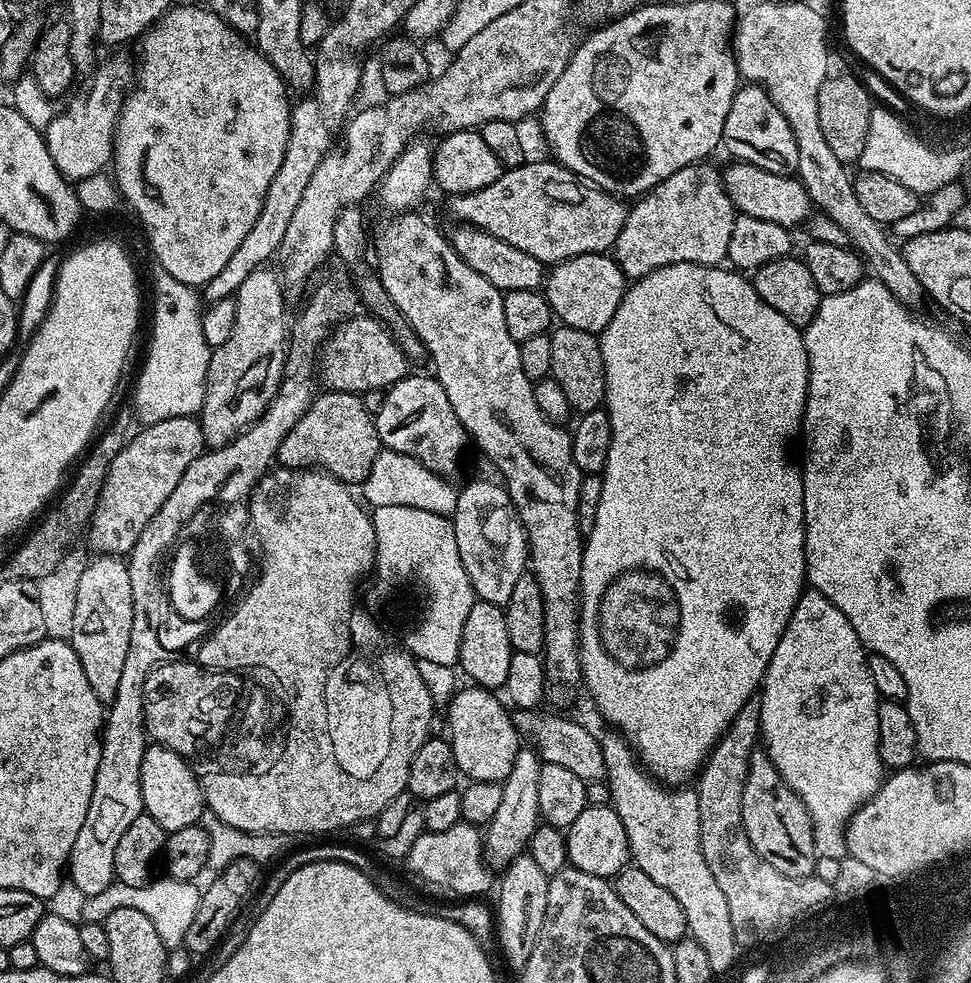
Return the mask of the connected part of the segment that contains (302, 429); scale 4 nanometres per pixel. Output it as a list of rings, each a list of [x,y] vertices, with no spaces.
[[[321,391],[312,404],[298,418],[294,430],[282,438],[276,460],[285,468],[313,467],[349,486],[363,485],[374,466],[374,458],[382,450],[376,417],[362,406],[360,396],[354,392]]]

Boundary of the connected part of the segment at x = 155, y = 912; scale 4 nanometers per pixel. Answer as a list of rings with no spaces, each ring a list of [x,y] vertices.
[[[169,876],[153,879],[146,887],[127,886],[114,880],[110,886],[99,894],[86,896],[82,905],[81,923],[99,924],[118,909],[134,909],[146,914],[150,922],[154,923],[154,930],[158,931],[164,947],[167,949],[183,945],[186,931],[194,922],[195,911],[198,910],[201,889],[193,881],[181,881]]]

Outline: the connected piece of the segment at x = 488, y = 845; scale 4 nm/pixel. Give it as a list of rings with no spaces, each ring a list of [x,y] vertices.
[[[521,747],[520,753],[514,758],[514,766],[510,766],[510,774],[502,782],[502,802],[483,833],[484,861],[488,863],[489,869],[503,870],[516,857],[525,853],[529,838],[534,834],[537,824],[541,823],[538,806],[538,774],[541,763],[535,748]]]

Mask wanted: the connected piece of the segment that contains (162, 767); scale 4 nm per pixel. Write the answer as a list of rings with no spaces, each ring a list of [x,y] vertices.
[[[155,742],[149,743],[142,758],[140,785],[144,812],[150,818],[154,818],[154,822],[158,822],[158,826],[162,826],[165,833],[182,830],[182,826],[199,824],[201,816],[205,815],[204,790],[198,776],[192,773],[188,764],[191,763],[179,752]]]

